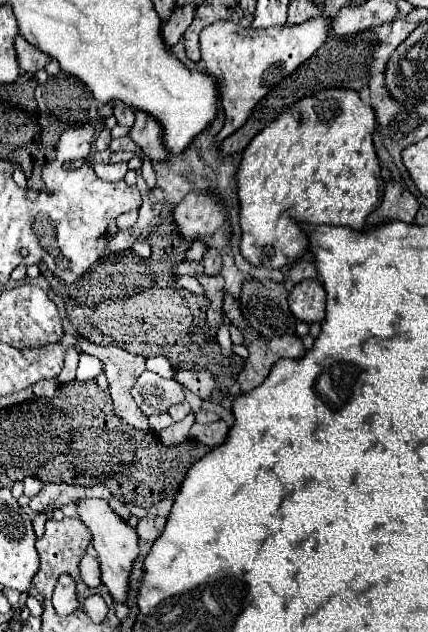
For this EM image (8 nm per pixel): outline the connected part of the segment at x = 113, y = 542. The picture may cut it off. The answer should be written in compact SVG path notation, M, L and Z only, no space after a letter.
M84 498L76 502L78 508L78 518L82 520L82 524L86 524L86 528L92 534L92 546L98 552L98 562L100 562L100 572L102 572L102 584L108 588L108 592L112 594L114 600L124 602L126 600L126 592L128 592L128 574L132 568L132 562L138 554L138 534L136 530L122 520L106 500L100 498Z

